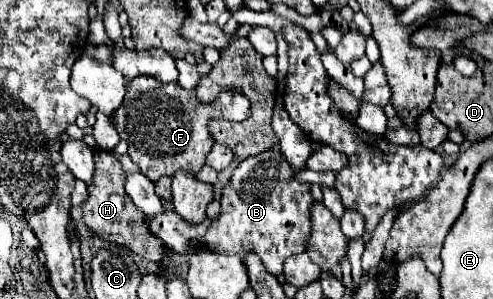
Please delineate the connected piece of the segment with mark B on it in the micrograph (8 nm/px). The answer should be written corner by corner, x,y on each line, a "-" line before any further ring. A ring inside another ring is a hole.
273,148
237,164
229,184
222,190
219,218
191,226
175,212
165,212
147,216
147,228
153,236
161,238
169,250
179,254
199,246
209,246
217,254
245,256
255,252
261,256
265,268
279,276
283,272
283,262
289,256
305,252
311,236
311,206
315,200
309,188
311,184
299,182
285,156

